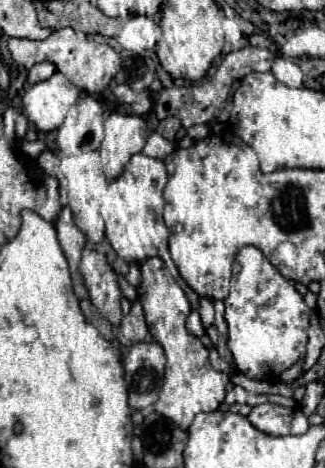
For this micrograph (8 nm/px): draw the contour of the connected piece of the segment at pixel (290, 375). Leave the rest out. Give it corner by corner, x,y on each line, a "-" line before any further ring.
302,356
291,368
280,374
279,380
287,384
292,384
299,376
302,375
304,361
305,356

